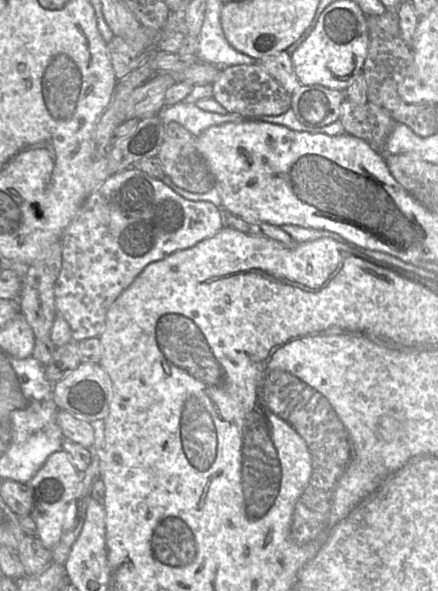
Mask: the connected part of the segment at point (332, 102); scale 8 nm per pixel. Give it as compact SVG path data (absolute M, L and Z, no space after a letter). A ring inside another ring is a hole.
M300 85L291 94L291 107L297 120L304 126L319 128L339 121L343 92L319 85Z

